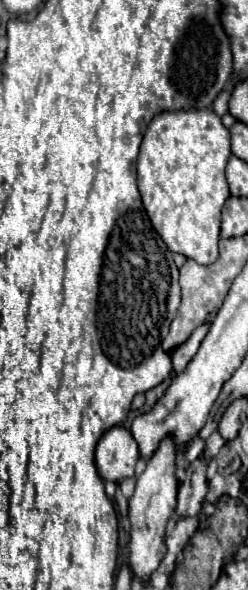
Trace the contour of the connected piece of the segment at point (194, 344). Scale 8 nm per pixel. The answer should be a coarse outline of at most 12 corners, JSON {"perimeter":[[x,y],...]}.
{"perimeter":[[210,323],[194,329],[174,351],[172,365],[182,373],[204,341]]}

